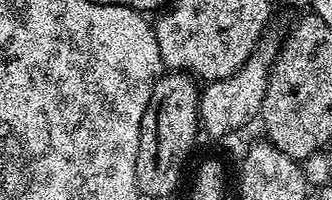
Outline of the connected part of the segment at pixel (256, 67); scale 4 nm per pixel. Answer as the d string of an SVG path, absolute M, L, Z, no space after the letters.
M262 38L258 43L256 51L231 77L226 79L214 79L204 84L201 91L201 126L205 131L215 138L221 139L232 131L248 125L252 119L256 120L261 114L261 106L267 93L269 84L269 73L273 70L273 60L276 59L279 50L278 40Z

